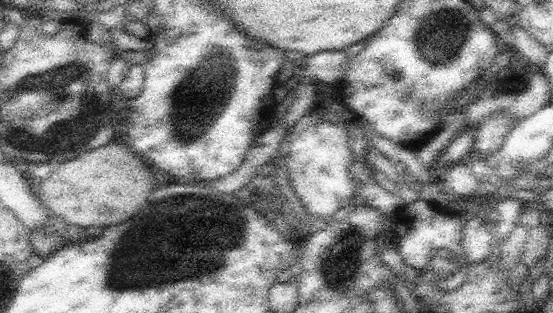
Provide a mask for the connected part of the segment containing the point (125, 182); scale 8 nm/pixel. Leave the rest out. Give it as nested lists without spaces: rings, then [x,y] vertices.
[[[111,142],[93,152],[77,156],[52,170],[40,183],[41,202],[50,212],[60,216],[67,225],[75,224],[90,231],[119,224],[135,216],[149,200],[155,184],[156,170],[141,160],[130,146]]]

